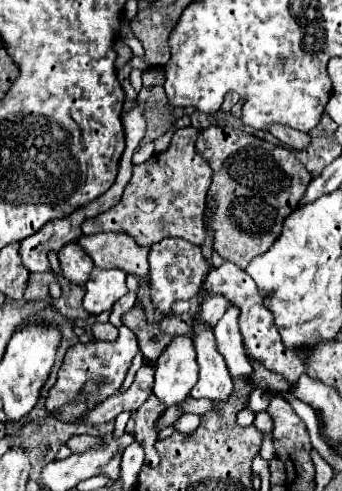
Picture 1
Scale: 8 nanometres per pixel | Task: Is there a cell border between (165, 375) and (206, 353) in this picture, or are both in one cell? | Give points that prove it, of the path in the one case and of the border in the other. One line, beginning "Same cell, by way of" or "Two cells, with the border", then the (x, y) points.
Two cells, with the border (190, 396), (191, 389), (193, 389), (193, 387), (197, 384), (199, 374), (198, 363), (196, 360), (196, 351), (192, 342), (192, 338)

